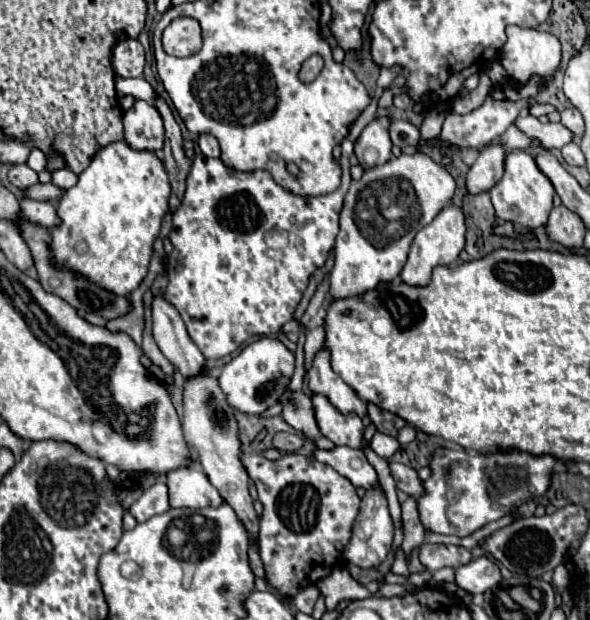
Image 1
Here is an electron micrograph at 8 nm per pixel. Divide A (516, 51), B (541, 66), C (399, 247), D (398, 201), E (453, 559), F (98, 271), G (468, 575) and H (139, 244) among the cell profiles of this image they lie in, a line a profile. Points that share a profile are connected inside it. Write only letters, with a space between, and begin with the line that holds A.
A B
C D
E
F H
G

